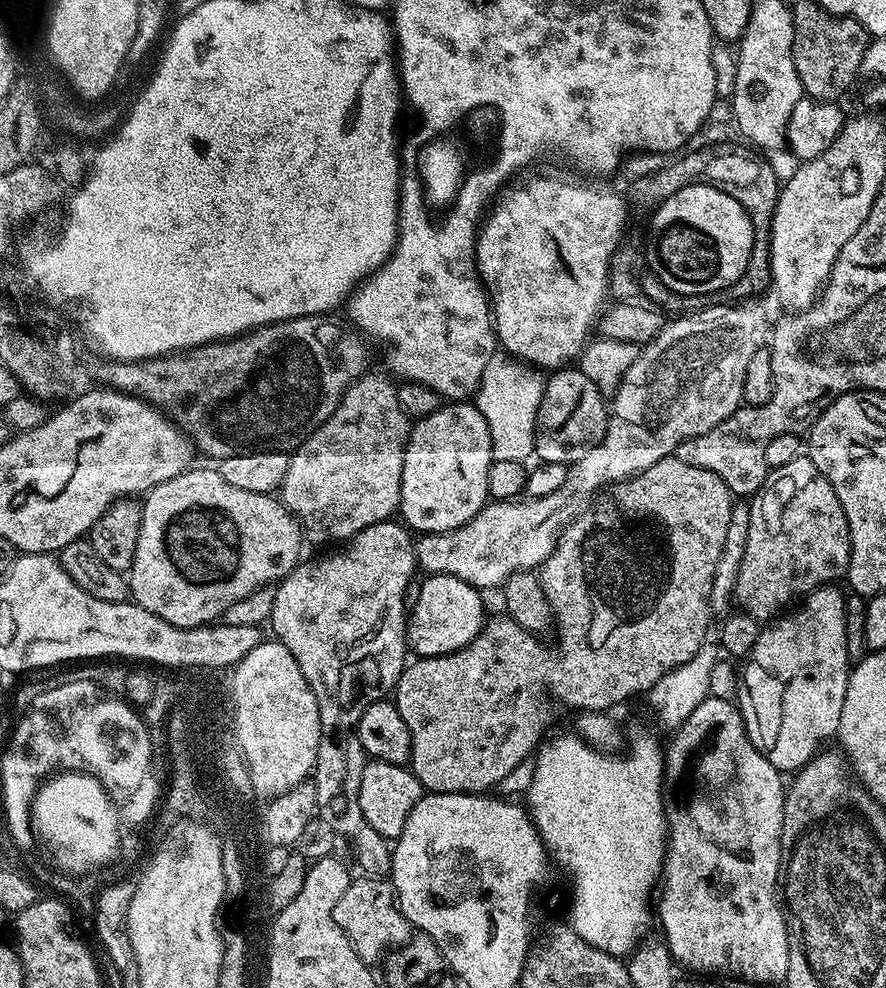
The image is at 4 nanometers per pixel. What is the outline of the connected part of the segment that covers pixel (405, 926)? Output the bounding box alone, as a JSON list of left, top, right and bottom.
[332,879,414,966]

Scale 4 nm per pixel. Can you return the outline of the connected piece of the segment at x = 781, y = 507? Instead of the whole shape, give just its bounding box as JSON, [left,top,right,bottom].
[734,454,852,622]

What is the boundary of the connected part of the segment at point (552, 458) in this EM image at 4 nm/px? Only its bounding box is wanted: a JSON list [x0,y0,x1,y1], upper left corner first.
[535,366,608,466]

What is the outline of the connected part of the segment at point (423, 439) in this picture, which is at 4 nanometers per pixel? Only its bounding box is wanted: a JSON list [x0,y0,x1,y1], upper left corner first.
[399,402,493,533]

